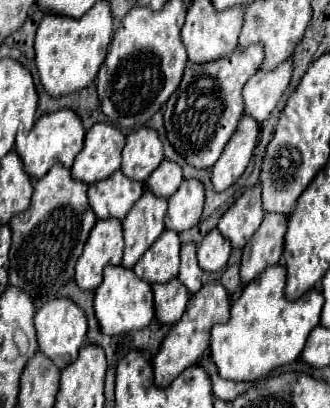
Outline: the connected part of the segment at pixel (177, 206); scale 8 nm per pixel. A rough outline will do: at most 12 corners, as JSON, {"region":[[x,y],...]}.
{"region":[[183,180],[169,198],[165,228],[183,232],[201,218],[203,184]]}

